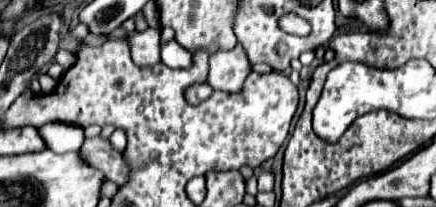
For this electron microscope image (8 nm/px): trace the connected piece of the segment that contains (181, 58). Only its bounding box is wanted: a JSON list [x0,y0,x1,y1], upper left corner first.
[160,40,192,68]

